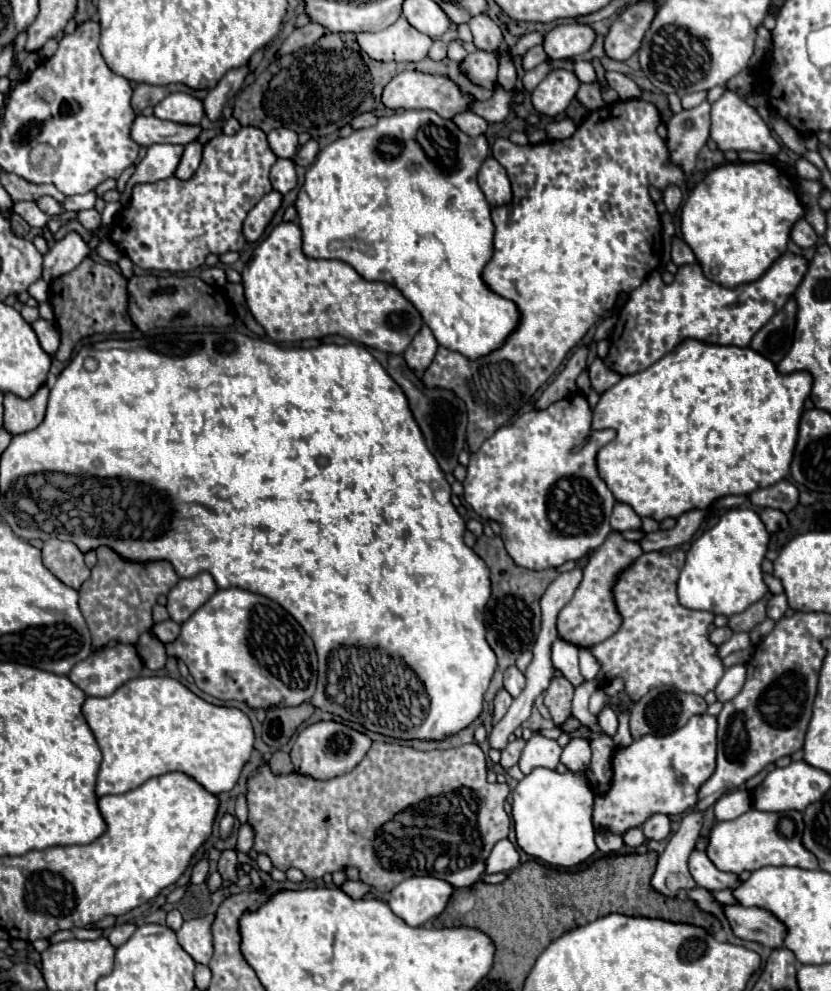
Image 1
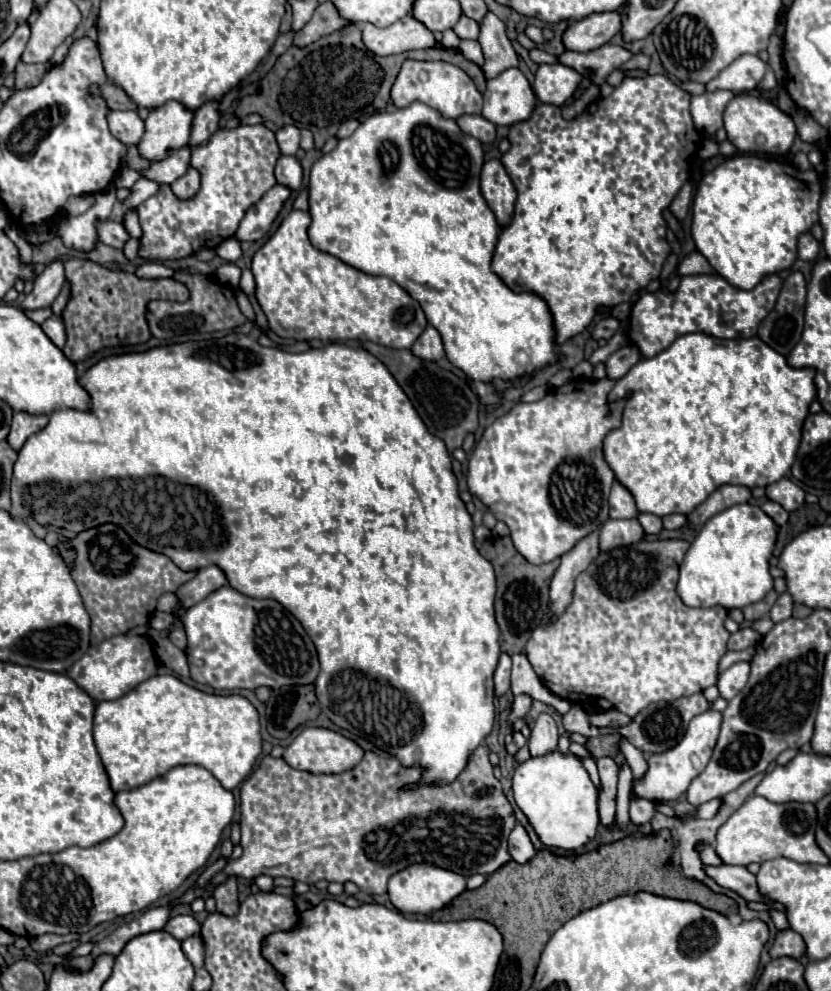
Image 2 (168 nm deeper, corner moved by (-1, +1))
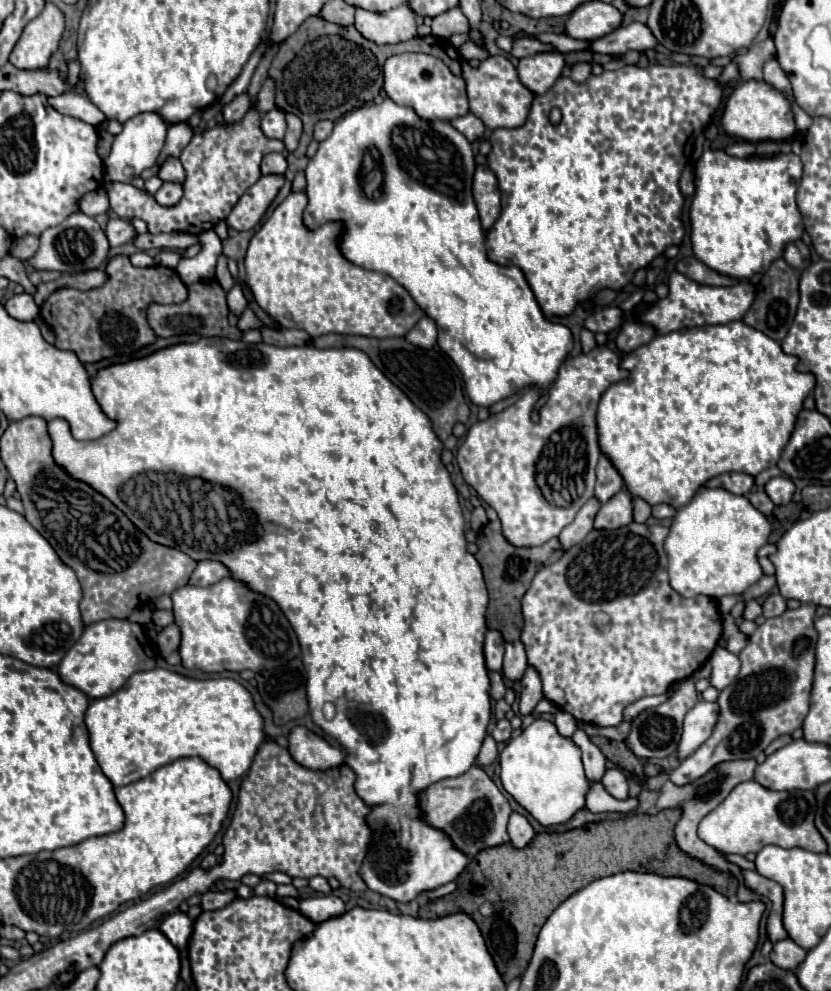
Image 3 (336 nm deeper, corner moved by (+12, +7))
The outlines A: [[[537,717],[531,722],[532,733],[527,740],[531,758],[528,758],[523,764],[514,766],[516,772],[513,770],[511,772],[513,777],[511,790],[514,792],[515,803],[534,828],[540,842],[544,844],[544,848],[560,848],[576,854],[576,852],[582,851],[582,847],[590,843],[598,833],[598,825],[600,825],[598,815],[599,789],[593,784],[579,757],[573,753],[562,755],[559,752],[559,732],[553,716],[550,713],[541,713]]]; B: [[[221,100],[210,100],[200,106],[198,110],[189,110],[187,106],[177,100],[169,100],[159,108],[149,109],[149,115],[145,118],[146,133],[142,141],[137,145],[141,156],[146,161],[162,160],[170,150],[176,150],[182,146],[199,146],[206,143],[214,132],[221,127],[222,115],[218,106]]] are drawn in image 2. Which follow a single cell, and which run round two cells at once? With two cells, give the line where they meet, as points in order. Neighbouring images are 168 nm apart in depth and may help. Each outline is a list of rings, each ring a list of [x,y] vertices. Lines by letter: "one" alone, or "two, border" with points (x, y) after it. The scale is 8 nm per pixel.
A: two, border (558, 751), (544, 755), (531, 757)
B: two, border (194, 111), (191, 128), (187, 144)

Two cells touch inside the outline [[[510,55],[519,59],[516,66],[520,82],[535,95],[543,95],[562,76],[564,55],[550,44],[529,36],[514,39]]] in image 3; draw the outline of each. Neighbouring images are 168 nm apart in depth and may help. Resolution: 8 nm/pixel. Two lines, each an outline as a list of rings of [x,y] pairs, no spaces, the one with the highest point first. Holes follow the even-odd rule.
[[[529,36],[519,39],[514,39],[513,45],[510,48],[510,55],[517,59],[525,58],[526,56],[533,56],[538,52],[554,50],[554,46],[550,44],[543,44],[539,40],[532,39]]]
[[[556,49],[519,59],[516,66],[520,82],[535,95],[543,95],[562,76],[564,55]]]

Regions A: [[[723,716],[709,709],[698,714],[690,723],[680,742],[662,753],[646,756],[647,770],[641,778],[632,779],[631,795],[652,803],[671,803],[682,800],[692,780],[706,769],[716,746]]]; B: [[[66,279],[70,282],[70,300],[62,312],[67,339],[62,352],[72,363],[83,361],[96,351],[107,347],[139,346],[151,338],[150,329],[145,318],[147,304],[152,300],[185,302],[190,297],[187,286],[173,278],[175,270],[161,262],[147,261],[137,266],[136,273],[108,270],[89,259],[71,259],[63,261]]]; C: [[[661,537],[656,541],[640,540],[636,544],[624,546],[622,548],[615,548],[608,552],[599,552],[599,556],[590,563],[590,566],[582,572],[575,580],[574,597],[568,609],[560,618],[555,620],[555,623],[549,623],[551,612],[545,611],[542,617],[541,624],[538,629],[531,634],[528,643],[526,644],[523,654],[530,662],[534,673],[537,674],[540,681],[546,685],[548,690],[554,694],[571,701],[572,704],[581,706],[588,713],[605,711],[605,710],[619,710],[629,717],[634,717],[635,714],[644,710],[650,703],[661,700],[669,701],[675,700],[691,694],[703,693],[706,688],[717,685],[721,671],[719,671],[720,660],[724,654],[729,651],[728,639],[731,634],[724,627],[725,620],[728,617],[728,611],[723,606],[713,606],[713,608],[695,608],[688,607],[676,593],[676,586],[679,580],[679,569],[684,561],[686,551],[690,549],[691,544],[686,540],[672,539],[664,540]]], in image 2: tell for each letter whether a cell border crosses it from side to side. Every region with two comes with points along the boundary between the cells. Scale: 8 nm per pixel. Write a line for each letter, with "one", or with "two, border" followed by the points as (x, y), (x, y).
A: one
B: two, border (134, 274), (141, 278), (172, 277)
C: one

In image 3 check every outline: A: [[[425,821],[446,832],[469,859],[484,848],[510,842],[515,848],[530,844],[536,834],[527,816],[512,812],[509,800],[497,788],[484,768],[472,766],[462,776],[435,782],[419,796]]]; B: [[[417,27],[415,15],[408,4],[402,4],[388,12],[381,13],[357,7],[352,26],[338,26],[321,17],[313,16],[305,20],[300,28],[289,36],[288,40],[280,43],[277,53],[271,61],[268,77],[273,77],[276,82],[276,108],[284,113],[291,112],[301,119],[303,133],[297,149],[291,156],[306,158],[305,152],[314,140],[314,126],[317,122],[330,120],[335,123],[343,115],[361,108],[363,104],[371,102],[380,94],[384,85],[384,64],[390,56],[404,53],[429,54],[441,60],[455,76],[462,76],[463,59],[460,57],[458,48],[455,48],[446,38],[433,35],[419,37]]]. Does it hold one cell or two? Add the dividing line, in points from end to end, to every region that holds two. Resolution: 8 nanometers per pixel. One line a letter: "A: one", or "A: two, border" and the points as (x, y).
A: two, border (512, 812), (506, 826), (510, 841)
B: two, border (354, 24), (365, 37), (376, 43), (395, 43), (415, 37), (417, 34)

